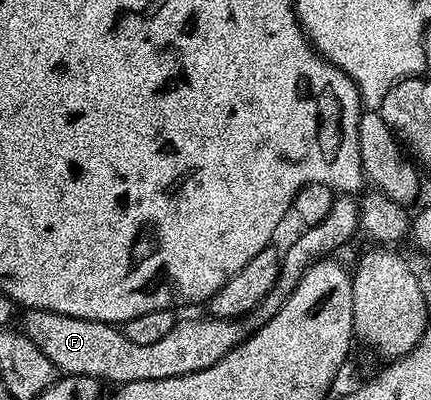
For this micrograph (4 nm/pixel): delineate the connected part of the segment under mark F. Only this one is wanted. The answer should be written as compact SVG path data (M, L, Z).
M349 192L338 193L331 204L331 212L327 212L327 216L323 221L314 226L304 227L300 231L302 234L286 250L283 250L281 254L281 274L277 277L277 282L271 288L271 292L267 292L265 299L254 310L250 310L248 314L238 319L214 318L212 316L185 318L182 322L180 319L174 321L171 332L167 332L167 336L162 336L156 344L131 344L131 340L127 340L124 329L118 328L116 325L108 322L83 320L79 317L63 316L62 313L45 309L28 309L24 313L26 315L22 315L21 321L23 320L23 324L21 324L21 328L24 334L51 360L53 366L56 366L58 371L66 375L85 375L104 380L106 383L109 381L113 382L112 384L120 384L134 382L135 380L167 380L171 376L187 376L191 372L203 372L203 368L211 368L211 364L223 360L223 356L227 356L227 352L231 352L240 342L244 342L260 326L267 324L267 320L271 320L271 316L275 316L275 312L279 312L279 308L283 308L287 296L291 296L291 292L295 292L299 280L305 275L311 263L315 259L332 255L337 252L333 250L347 245L352 240L353 233L355 235L358 233L360 224L361 208L358 199Z

